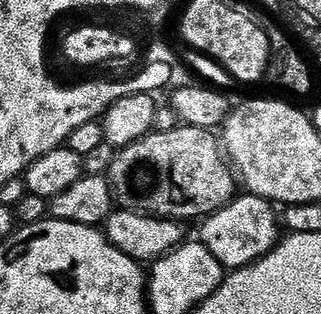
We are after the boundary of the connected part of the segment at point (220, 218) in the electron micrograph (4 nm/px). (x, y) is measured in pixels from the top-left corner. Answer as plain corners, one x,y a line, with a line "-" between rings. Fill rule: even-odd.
251,194
237,195
235,200
222,206
222,210
203,217
200,226
199,243
204,244
218,262
222,262
225,270
245,268
258,262
273,252
282,239
282,216
277,205

